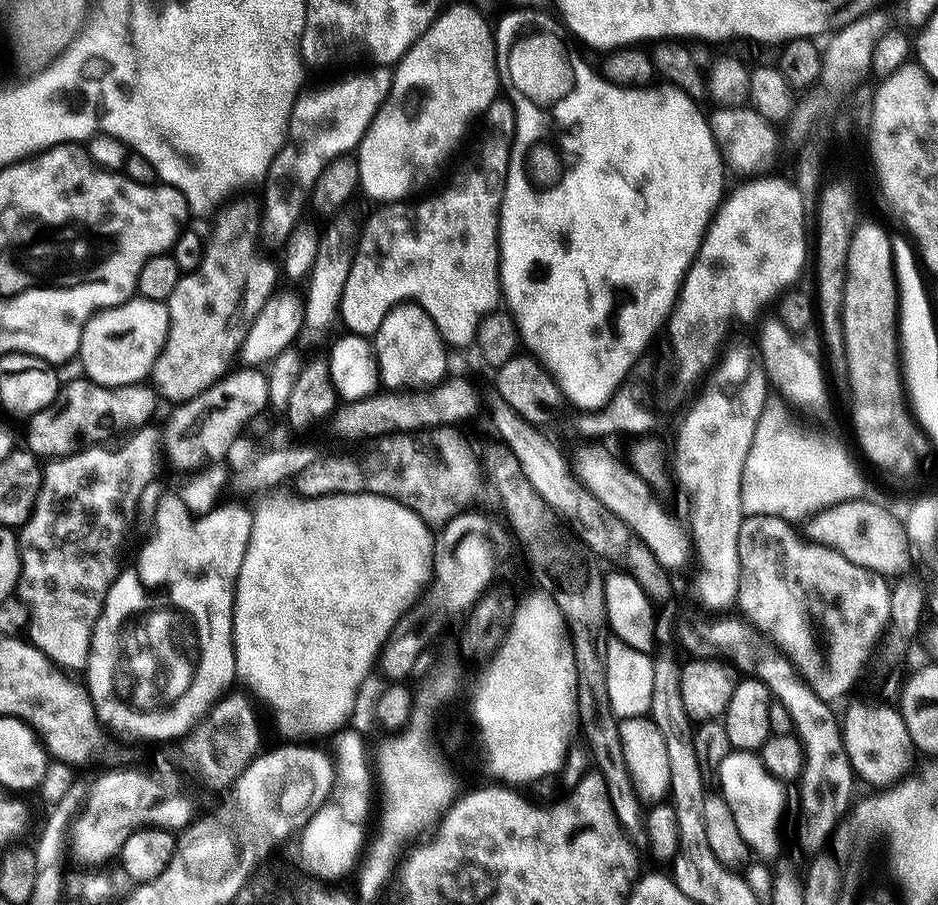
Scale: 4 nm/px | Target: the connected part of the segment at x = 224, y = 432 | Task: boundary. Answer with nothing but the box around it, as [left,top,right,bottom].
[162,366,268,470]

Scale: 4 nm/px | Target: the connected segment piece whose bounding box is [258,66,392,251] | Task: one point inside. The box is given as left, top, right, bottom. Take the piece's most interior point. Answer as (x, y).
(330, 122)

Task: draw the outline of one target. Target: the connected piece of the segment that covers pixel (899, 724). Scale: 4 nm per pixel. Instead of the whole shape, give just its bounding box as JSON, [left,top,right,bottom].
[842,702,916,790]

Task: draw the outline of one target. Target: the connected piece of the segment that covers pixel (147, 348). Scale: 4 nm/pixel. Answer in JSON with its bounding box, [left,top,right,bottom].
[78,298,168,388]

